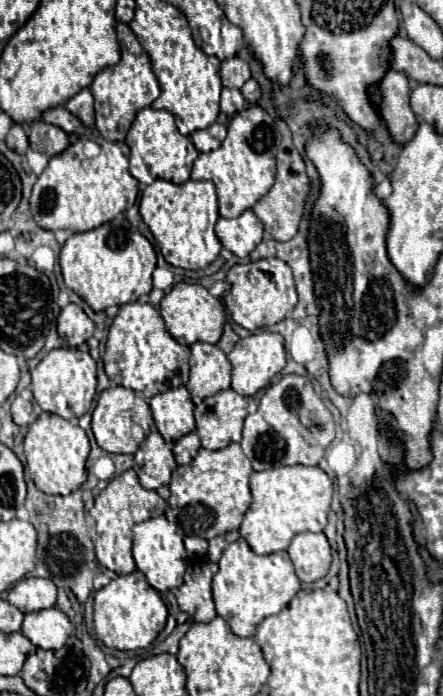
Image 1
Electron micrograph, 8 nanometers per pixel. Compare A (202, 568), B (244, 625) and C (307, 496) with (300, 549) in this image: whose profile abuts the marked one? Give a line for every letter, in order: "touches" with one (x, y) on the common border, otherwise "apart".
A: apart
B: touches (293, 566)
C: touches (295, 535)

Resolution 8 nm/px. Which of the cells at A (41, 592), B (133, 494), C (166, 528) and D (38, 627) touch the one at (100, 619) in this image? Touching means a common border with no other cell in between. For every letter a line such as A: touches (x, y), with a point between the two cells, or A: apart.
A: apart
B: touches (128, 573)
C: touches (149, 583)
D: apart

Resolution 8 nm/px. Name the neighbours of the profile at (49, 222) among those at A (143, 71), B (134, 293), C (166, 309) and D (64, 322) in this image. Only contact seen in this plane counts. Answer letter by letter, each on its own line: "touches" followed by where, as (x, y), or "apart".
A: touches (107, 139)
B: touches (99, 225)
C: apart
D: apart

